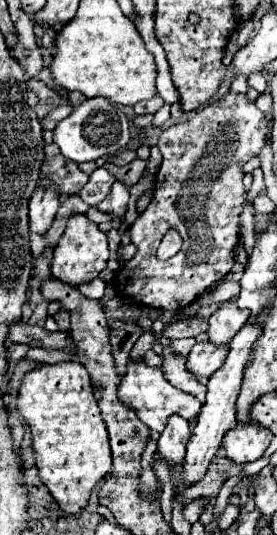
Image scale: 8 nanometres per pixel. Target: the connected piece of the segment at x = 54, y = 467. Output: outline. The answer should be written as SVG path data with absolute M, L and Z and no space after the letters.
M67 361L43 365L23 377L17 411L25 417L33 435L39 477L67 515L79 513L93 487L111 473L111 449L107 427L93 397L91 377L81 363Z

